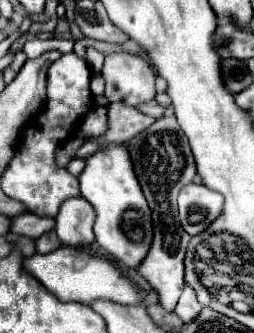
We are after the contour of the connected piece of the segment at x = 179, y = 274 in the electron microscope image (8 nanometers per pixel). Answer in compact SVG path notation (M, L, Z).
M176 117L156 119L146 131L128 141L126 147L130 149L134 169L142 185L144 197L152 209L152 221L154 221L154 241L150 245L150 253L144 257L138 271L158 291L160 305L168 311L174 311L184 287L184 257L190 243L190 235L186 235L182 225L178 225L176 197L178 191L184 185L192 183L196 175L194 155L190 151L186 135L178 127Z

